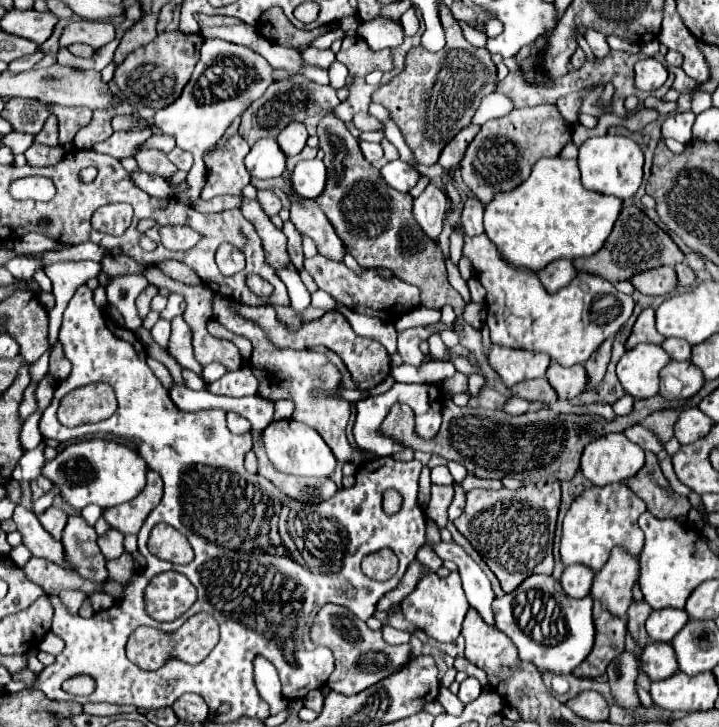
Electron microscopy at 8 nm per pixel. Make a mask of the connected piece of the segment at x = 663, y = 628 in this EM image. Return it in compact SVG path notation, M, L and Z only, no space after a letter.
M675 608L653 610L653 614L647 620L649 638L655 642L671 642L673 636L687 624L687 620L689 614L685 610L675 610Z

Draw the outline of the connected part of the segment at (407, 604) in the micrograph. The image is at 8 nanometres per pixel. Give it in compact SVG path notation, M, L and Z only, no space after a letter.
M453 572L447 578L439 578L437 574L423 578L417 588L401 602L401 608L405 618L425 630L427 636L435 638L437 642L455 642L455 638L461 634L461 624L469 610L469 602L461 588L459 574Z

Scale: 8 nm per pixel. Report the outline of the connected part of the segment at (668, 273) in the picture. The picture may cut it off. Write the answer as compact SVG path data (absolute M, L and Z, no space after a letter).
M661 266L661 268L639 272L637 276L631 278L631 284L641 294L665 296L677 288L677 276L671 266Z

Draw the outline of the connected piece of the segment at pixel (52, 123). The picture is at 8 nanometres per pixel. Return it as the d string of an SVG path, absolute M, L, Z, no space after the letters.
M51 114L43 126L43 130L35 136L37 144L45 144L45 146L57 146L57 118Z

